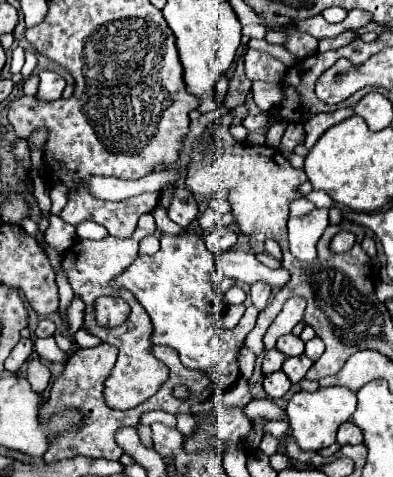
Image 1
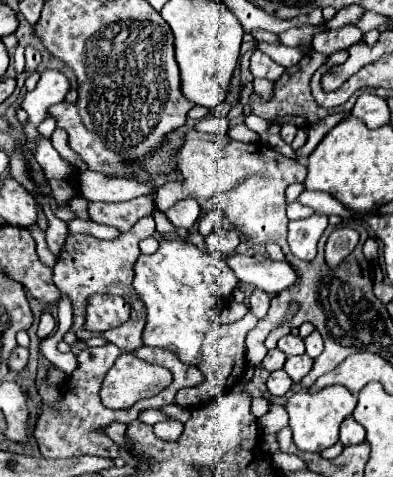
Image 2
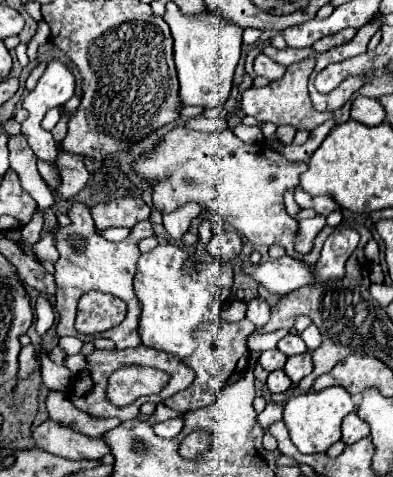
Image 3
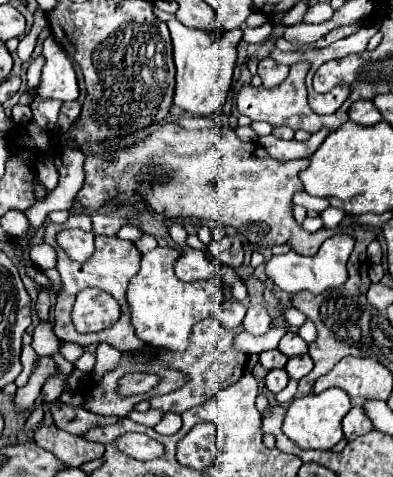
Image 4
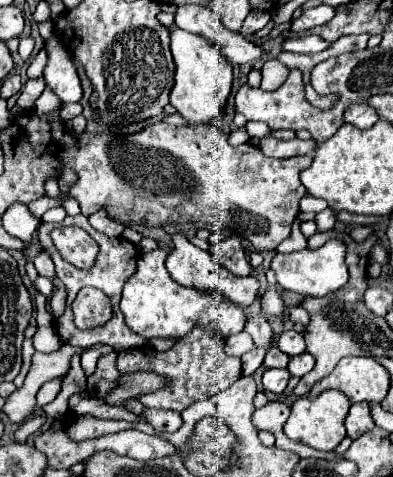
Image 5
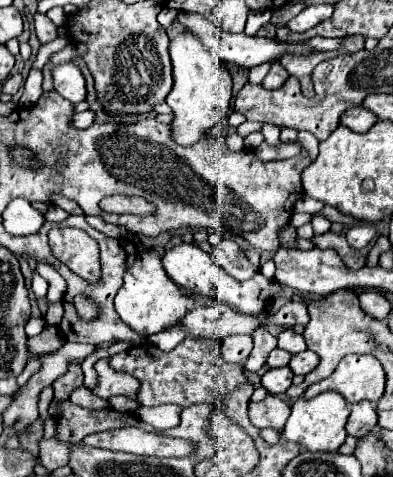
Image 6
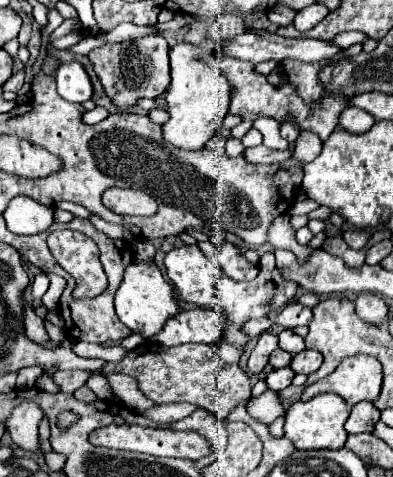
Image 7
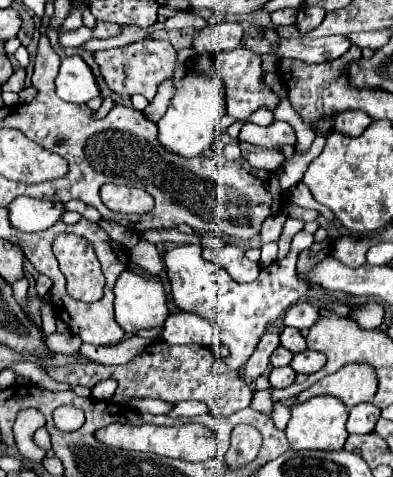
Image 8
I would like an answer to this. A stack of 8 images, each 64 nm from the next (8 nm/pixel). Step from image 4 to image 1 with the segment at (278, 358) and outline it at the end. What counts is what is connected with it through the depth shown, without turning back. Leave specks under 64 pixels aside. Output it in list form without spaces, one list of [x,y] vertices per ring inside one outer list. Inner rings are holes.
[[[274,348],[274,350],[266,350],[266,354],[264,354],[264,364],[262,364],[262,372],[264,372],[264,374],[272,374],[272,372],[280,370],[282,364],[284,364],[284,360],[286,360],[286,356],[284,356],[282,352],[278,352],[276,348]]]

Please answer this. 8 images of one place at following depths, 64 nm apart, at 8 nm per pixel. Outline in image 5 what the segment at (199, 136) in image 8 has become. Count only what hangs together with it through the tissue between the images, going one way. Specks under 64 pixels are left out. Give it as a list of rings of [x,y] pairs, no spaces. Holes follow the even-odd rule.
[[[180,28],[172,30],[170,52],[176,64],[170,104],[176,108],[176,112],[190,126],[208,124],[214,118],[222,118],[230,90],[232,90],[232,66],[228,64],[228,60],[224,60],[224,56],[220,56],[220,52],[216,52],[216,48],[212,48],[202,36],[184,32]]]

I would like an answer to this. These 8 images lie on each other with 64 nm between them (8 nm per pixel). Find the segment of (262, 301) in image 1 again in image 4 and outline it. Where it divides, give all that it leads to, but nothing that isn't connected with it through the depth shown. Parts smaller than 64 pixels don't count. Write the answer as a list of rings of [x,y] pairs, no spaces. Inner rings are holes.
[[[256,304],[256,306],[248,308],[246,318],[244,318],[244,330],[246,332],[250,332],[254,336],[260,336],[260,334],[266,334],[270,330],[270,324],[272,324],[272,318],[262,304]]]

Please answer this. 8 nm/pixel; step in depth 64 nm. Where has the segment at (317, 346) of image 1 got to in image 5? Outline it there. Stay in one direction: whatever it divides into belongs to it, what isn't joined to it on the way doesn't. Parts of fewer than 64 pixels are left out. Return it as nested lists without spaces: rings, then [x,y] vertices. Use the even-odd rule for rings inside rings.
[[[288,306],[288,308],[284,310],[282,316],[284,316],[286,320],[294,322],[294,324],[303,324],[304,326],[307,326],[308,322],[310,322],[308,312],[306,312],[304,308],[300,308],[300,306]]]

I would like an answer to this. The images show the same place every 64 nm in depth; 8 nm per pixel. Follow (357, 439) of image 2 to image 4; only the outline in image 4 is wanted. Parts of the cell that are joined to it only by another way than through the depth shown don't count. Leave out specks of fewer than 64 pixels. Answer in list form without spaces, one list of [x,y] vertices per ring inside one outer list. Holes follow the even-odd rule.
[[[354,406],[346,416],[344,416],[344,434],[346,434],[346,440],[354,440],[366,432],[370,432],[374,426],[372,426],[372,420],[368,420],[366,412],[362,406]]]

